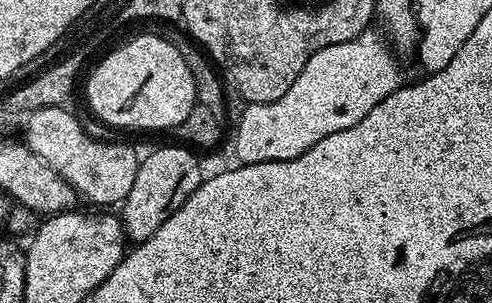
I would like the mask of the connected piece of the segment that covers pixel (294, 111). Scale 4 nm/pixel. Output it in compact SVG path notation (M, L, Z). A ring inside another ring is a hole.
M366 31L347 43L315 51L307 59L307 67L299 71L299 79L287 87L287 95L275 99L275 103L246 104L233 137L236 160L242 165L254 165L295 159L315 147L319 139L355 127L371 107L394 93L403 81L398 58L391 52L386 38L380 32L373 32Z

